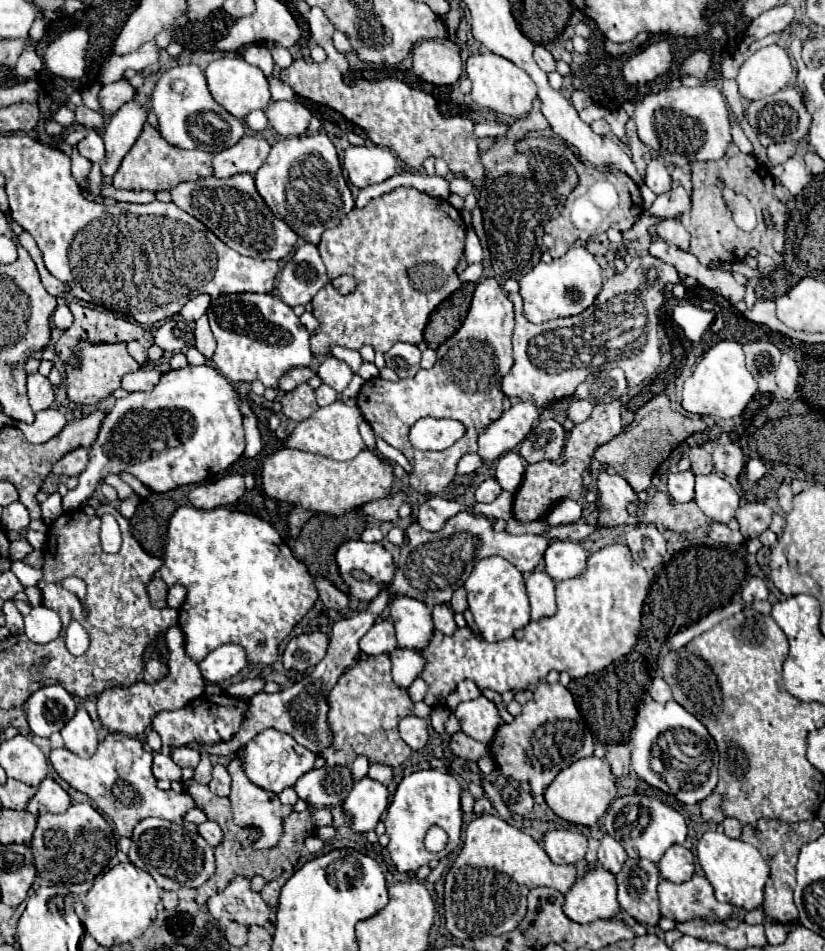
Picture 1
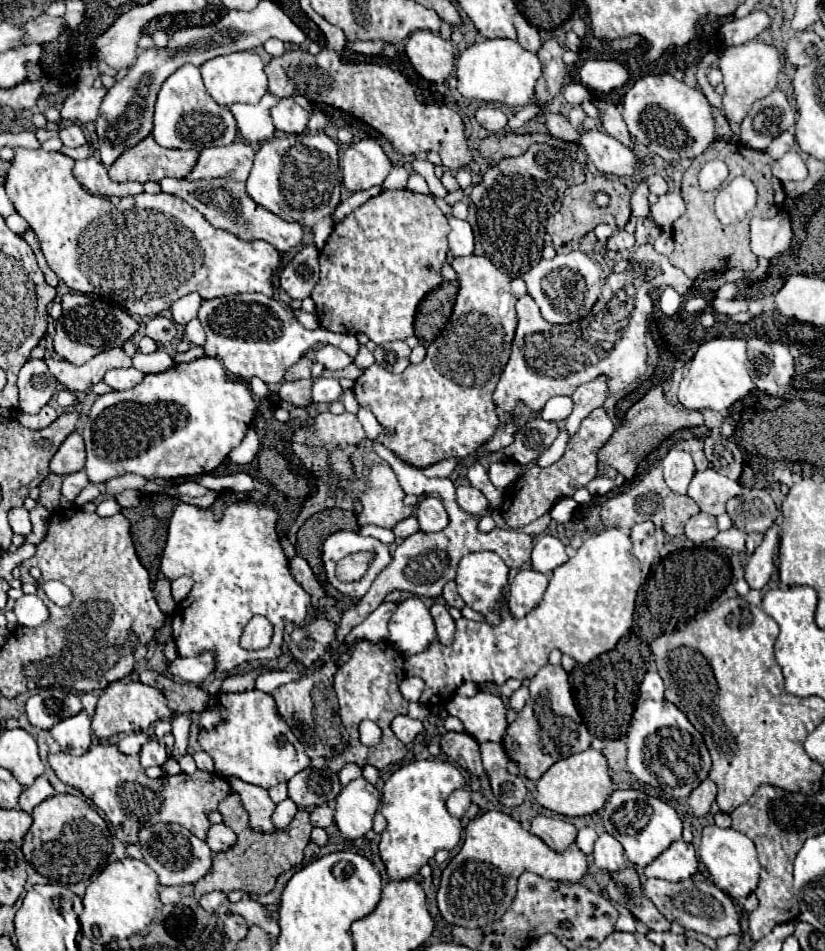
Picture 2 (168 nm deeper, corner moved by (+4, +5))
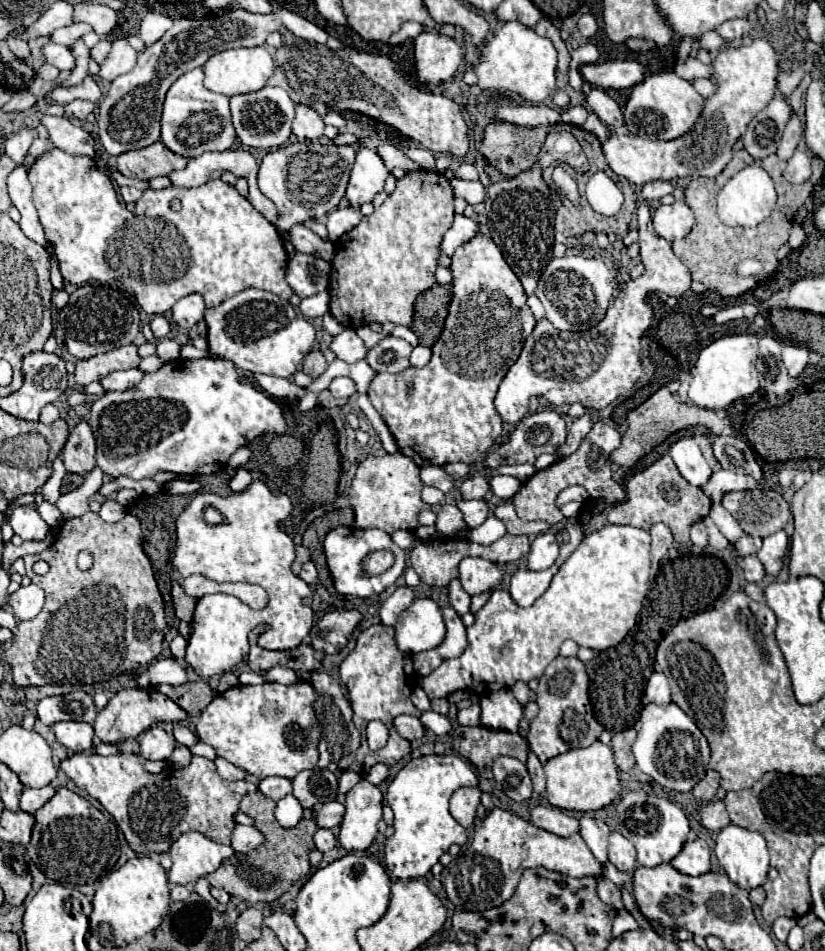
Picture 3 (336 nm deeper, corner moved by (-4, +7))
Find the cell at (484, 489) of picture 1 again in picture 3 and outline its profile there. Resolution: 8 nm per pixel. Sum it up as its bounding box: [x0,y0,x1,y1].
[456,498,488,528]

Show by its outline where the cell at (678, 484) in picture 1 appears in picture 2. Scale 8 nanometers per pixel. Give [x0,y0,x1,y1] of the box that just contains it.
[660,448,696,494]

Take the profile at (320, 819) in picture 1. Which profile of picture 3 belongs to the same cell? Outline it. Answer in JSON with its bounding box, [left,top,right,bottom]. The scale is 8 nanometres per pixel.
[316,800,344,828]

